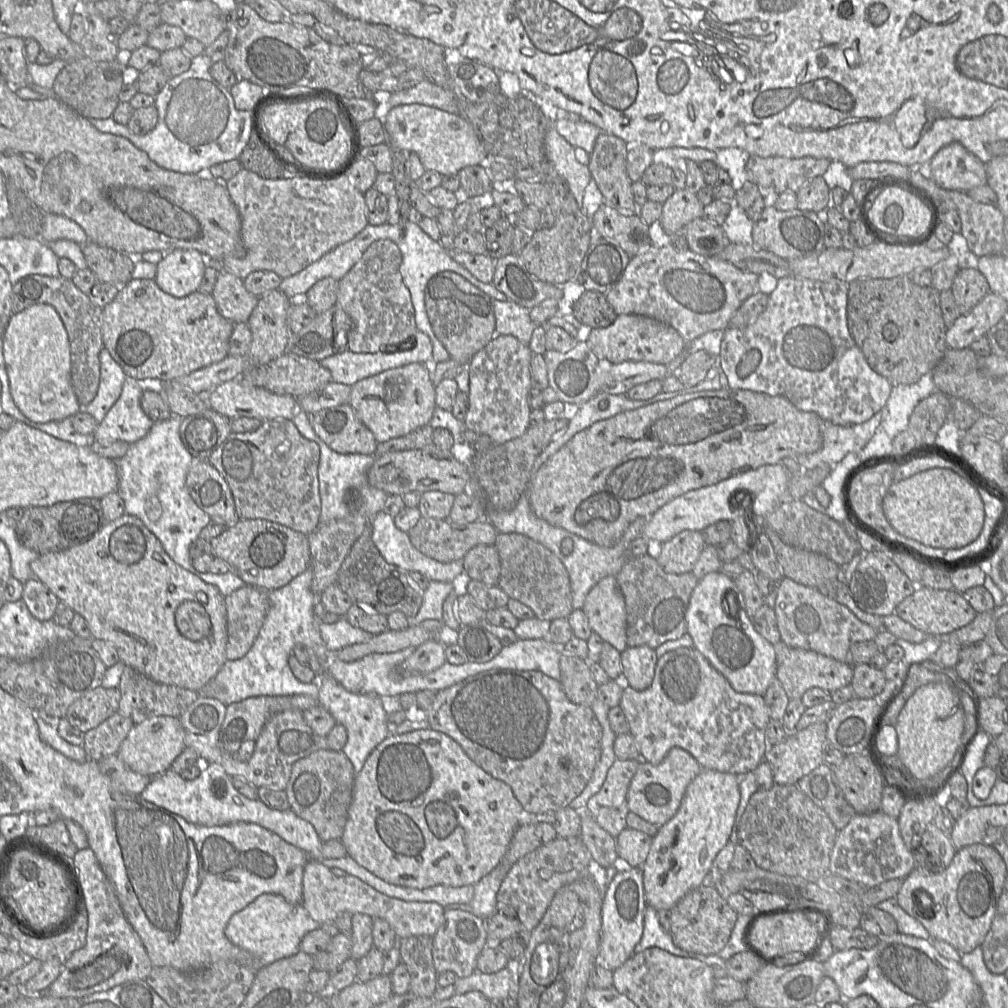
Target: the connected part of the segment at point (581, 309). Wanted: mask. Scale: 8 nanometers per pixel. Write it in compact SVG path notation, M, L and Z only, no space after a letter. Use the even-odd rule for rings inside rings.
M586 290L573 304L573 316L590 328L605 328L617 318L617 313L607 301L605 294Z

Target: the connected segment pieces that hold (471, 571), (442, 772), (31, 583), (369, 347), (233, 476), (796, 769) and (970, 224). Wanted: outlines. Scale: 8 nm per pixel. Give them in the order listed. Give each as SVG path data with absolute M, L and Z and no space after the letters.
M477 545L463 558L464 571L473 580L488 586L498 583L500 563L498 552L493 545Z
M419 729L404 734L390 733L367 757L362 769L356 774L348 818L340 841L347 854L360 866L387 883L416 889L437 885L460 887L474 885L490 873L501 861L516 830L520 815L524 811L512 789L494 778L472 761L461 746L447 734L431 729Z
M35 577L23 584L21 600L26 604L30 613L41 621L52 618L60 601L45 584Z
M390 239L374 241L360 260L339 280L336 305L352 319L347 350L355 353L398 352L397 344L416 332L411 295L400 273L402 253Z
M266 420L253 432L232 432L207 460L229 485L238 520L265 519L304 535L318 526L320 448L303 437L291 420Z
M815 723L807 728L788 734L782 742L768 746L766 761L778 785L794 784L823 764L826 723Z
M910 169L909 178L930 197L937 208L940 209L941 202L952 202L955 205L961 219L960 233L965 237L969 249L975 255L980 257L1003 252L1005 217L997 205L988 205L977 202L963 191L944 189L937 185L933 178L927 178L919 171Z

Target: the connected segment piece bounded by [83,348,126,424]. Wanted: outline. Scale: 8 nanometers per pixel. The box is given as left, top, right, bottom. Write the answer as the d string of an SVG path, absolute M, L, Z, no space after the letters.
M106 348L99 354L100 383L96 397L83 411L93 416L96 423L101 423L107 412L119 399L126 374L121 366L112 358Z

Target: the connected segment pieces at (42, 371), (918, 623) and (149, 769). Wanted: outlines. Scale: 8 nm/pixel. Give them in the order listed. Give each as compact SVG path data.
M34 305L13 314L2 341L10 393L26 418L36 423L47 423L61 421L80 412L71 383L68 334L52 306Z
M917 585L913 594L903 599L895 609L895 613L905 622L929 635L945 635L966 626L976 617L977 612L954 589L932 589Z
M151 717L132 727L116 755L134 772L154 777L167 771L173 760L186 748L184 737L185 731L179 717Z

